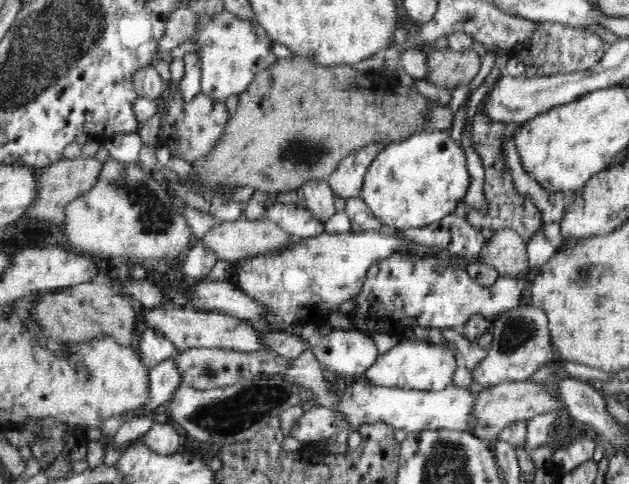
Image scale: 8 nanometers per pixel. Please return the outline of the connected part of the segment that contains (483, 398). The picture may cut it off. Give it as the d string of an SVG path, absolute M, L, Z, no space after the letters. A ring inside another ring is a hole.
M509 381L485 389L473 390L473 412L469 414L469 433L484 440L497 440L498 434L513 422L527 421L535 414L549 412L553 408L563 408L564 401L555 401L543 387L533 381Z

